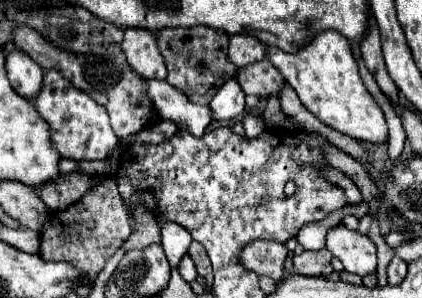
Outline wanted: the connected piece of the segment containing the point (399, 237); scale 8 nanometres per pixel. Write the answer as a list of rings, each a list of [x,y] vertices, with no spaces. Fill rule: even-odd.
[[[391,228],[387,232],[387,236],[385,236],[385,242],[387,242],[389,248],[397,248],[397,246],[401,246],[405,242],[405,234],[399,228]]]

